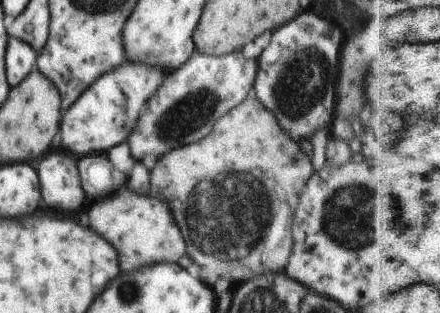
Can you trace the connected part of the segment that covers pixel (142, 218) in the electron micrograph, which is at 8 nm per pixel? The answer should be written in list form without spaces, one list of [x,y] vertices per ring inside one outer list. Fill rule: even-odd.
[[[126,192],[92,204],[88,210],[88,226],[114,244],[122,270],[142,268],[150,262],[174,264],[188,254],[184,236],[172,216],[170,206],[149,194]]]

